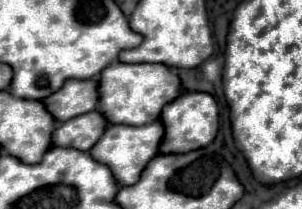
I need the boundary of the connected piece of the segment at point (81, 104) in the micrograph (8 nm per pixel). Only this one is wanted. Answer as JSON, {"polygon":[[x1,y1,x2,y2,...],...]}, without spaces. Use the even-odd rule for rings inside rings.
{"polygon":[[69,80,57,94,45,98,45,106,55,116,55,120,65,122,69,118,87,114,99,104,99,80]]}

